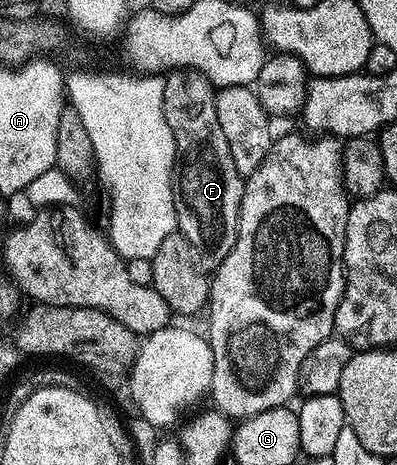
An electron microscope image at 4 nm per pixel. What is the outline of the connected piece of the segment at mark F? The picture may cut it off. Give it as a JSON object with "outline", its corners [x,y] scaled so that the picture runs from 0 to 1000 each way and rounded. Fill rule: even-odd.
{"outline":[[[433,148],[411,166],[413,247],[433,275],[443,303],[443,342],[438,361],[438,411],[448,499],[489,527],[491,542],[524,572],[547,574],[587,540],[602,486],[602,447],[612,426],[612,378],[587,351],[587,325],[577,325],[577,305],[567,301],[567,282],[547,258],[544,185],[511,157],[491,148]]]}

